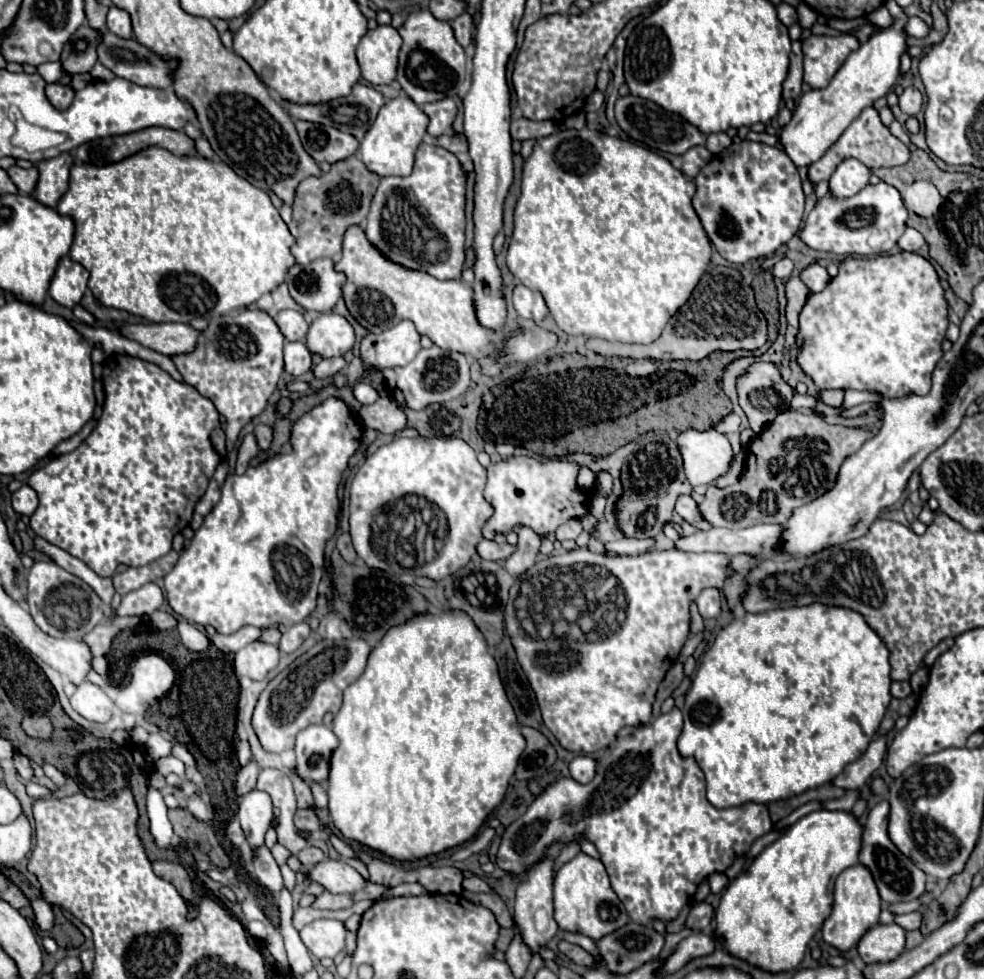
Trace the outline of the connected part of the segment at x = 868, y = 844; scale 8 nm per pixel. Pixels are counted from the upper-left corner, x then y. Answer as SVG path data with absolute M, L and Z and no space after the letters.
M881 801L877 803L867 817L865 823L865 835L863 835L863 847L859 855L859 863L869 869L869 873L875 879L875 885L879 889L879 895L885 903L897 903L897 901L913 901L919 899L925 893L925 881L927 875L901 851L893 845L893 841L887 835L887 821L889 821L889 803Z

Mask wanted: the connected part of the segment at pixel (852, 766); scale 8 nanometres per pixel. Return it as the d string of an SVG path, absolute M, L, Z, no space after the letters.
M879 735L875 741L869 743L867 751L859 759L849 763L839 773L839 777L833 779L833 783L841 789L857 789L857 787L867 785L873 771L877 771L877 767L883 763L885 751L887 751L887 737Z

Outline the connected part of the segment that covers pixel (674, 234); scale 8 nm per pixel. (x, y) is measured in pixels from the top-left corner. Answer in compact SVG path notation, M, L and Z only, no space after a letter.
M587 127L581 131L575 129L557 131L549 137L539 139L531 157L523 165L521 195L515 207L515 229L507 249L507 267L515 275L515 279L519 279L525 287L539 291L543 295L557 327L563 329L567 335L583 335L583 337L599 337L605 341L649 345L655 339L659 339L667 321L679 311L681 305L687 303L687 299L691 297L695 285L699 283L701 275L705 273L711 261L711 245L691 205L693 195L695 195L695 183L655 151L643 149L641 145L623 141L619 137L603 135Z

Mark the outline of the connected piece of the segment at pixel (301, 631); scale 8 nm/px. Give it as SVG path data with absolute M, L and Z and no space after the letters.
M297 623L297 625L289 627L289 629L283 633L281 641L279 641L279 649L281 649L283 653L293 653L293 651L297 651L297 649L301 647L301 643L309 637L309 633L311 633L309 623Z

